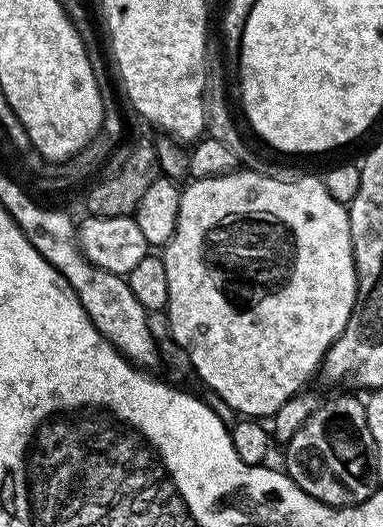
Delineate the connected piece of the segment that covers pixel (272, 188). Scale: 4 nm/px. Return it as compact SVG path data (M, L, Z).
M234 170L221 173L219 176L192 179L188 188L184 187L179 194L177 210L177 230L173 238L161 252L165 282L167 283L167 307L165 315L173 338L181 350L185 350L187 364L203 379L203 384L223 404L228 404L233 411L243 418L271 418L291 396L298 396L311 380L311 375L320 371L323 359L333 346L335 339L345 330L349 314L357 298L359 275L355 269L353 242L349 230L348 205L337 202L329 190L325 190L318 175L309 174L294 183L280 182L269 178L263 170Z

